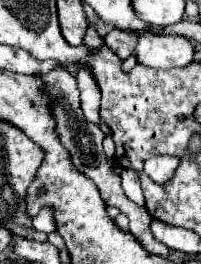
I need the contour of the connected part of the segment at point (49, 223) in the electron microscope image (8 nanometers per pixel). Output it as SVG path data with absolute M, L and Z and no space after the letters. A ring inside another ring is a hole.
M41 208L39 214L33 218L33 226L45 234L53 232L55 230L55 210L47 210L47 208Z

